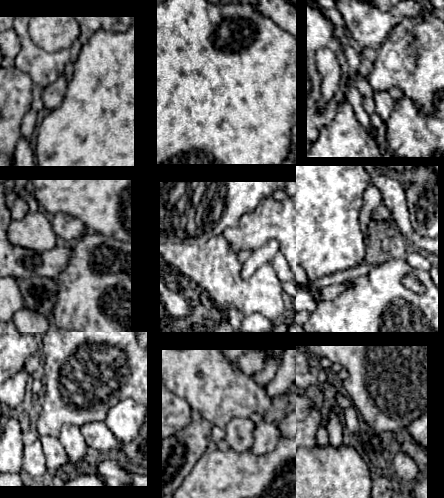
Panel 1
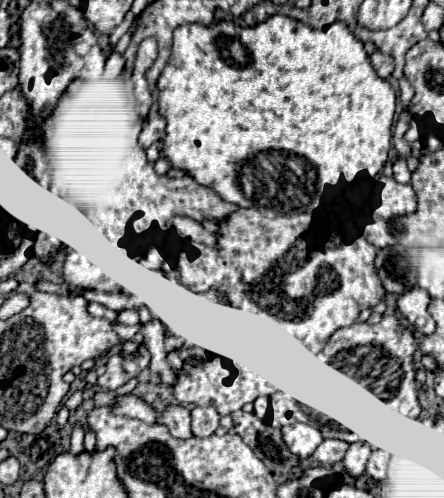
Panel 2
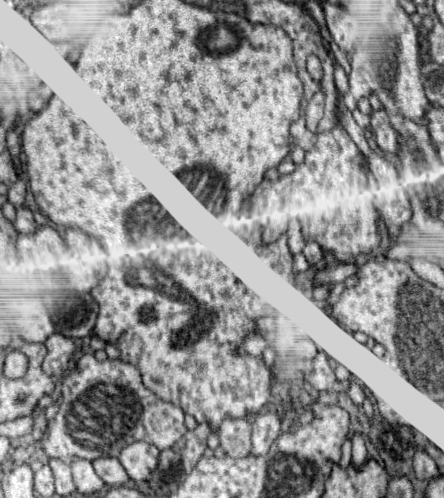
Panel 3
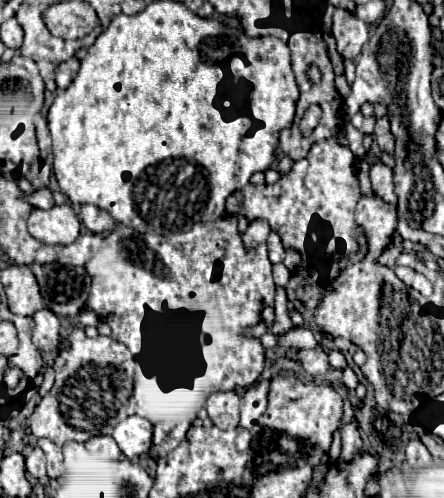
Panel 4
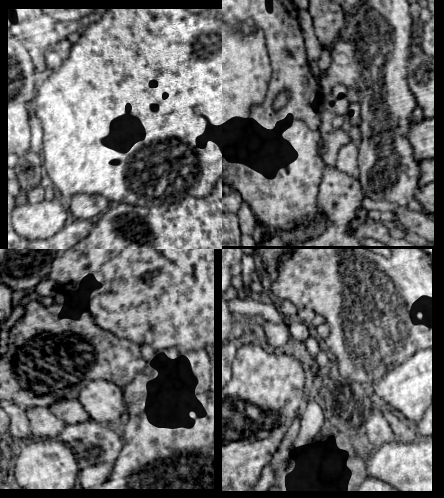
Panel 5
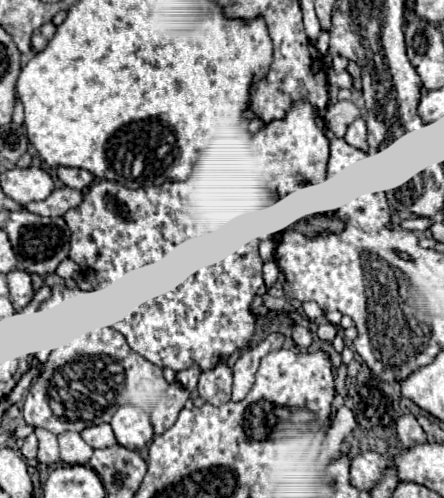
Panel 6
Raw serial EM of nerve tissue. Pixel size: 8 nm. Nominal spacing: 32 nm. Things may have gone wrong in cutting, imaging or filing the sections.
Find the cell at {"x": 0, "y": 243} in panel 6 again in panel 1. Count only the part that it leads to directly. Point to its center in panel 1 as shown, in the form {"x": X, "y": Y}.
{"x": 2, "y": 298}

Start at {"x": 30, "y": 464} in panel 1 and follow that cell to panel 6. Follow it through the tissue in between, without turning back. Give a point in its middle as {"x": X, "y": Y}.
{"x": 30, "y": 449}

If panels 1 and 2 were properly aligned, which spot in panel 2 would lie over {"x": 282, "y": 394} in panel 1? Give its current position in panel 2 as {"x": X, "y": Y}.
{"x": 164, "y": 387}

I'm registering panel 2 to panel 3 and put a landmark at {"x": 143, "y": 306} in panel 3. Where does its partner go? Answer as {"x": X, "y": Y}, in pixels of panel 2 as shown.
{"x": 329, "y": 270}

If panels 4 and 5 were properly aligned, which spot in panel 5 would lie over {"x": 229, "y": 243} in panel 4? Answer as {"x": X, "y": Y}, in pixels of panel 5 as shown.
{"x": 219, "y": 221}

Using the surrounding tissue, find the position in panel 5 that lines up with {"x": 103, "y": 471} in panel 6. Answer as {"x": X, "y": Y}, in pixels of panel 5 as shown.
{"x": 75, "y": 446}

